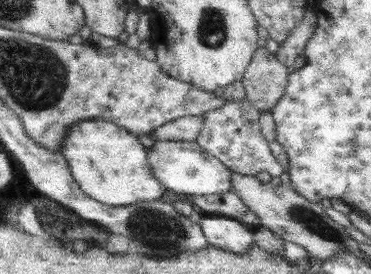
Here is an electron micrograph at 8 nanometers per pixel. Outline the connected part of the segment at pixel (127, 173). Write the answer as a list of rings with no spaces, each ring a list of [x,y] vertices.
[[[98,119],[72,125],[64,138],[62,152],[79,186],[92,199],[118,206],[168,199],[162,197],[167,189],[154,175],[148,149],[140,143],[137,135],[116,123]]]

